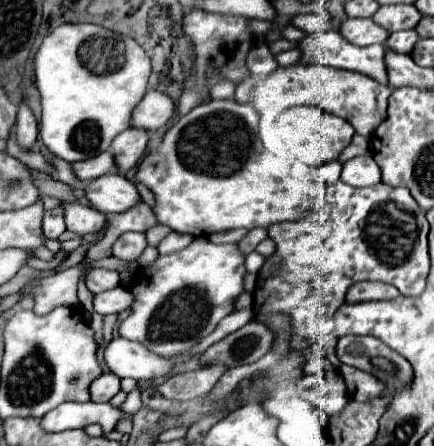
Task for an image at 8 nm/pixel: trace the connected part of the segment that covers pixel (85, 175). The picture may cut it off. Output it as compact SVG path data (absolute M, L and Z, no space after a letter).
M110 151L100 153L96 157L90 157L86 161L76 161L72 163L72 171L80 181L90 181L94 177L106 175L106 173L116 173L116 165L114 165L114 157Z

